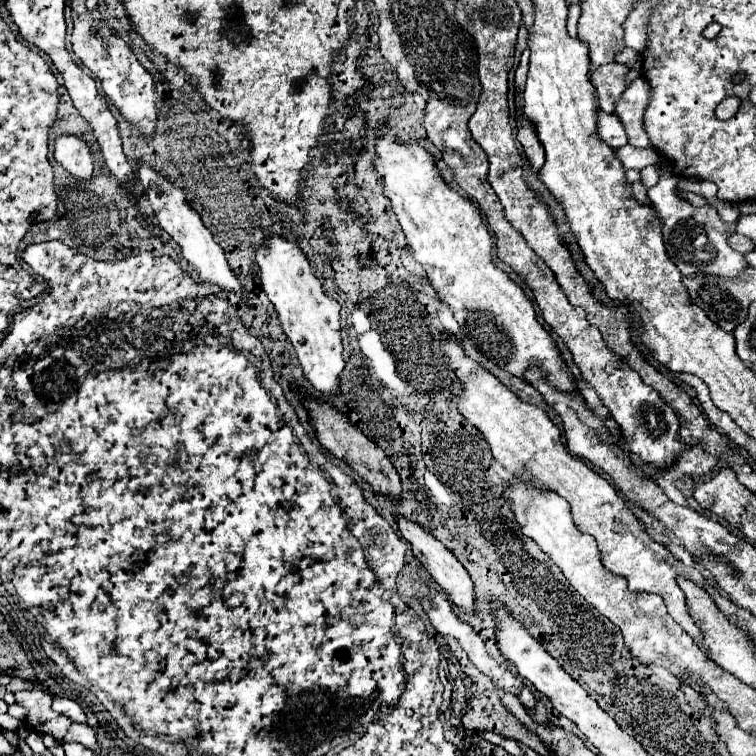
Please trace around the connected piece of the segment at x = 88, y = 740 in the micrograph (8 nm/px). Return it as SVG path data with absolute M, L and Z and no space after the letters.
M72 724L70 730L64 736L64 742L78 742L82 746L86 746L88 750L98 750L98 740L94 730L88 724Z

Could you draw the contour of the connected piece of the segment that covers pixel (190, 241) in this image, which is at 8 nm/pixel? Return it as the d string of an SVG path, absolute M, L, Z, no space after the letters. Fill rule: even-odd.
M140 164L138 178L140 178L142 186L146 188L148 200L150 200L150 204L152 204L152 208L154 208L154 214L156 214L156 218L158 218L160 228L164 228L164 230L168 232L168 236L180 246L182 256L188 260L188 264L190 264L192 268L196 268L200 280L206 282L206 284L216 284L216 286L220 286L222 290L236 294L236 296L240 298L240 302L246 304L244 290L242 290L238 278L232 274L232 270L230 270L230 266L228 266L228 262L226 262L224 250L216 244L216 240L214 240L214 236L210 234L210 230L204 228L198 212L188 206L188 202L184 200L182 190L176 188L174 184L170 184L170 182L168 182L166 178L162 178L154 168L150 168L150 166L146 166L146 164Z

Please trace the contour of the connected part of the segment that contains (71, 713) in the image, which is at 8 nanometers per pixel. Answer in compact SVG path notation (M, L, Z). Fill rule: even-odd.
M54 698L54 710L68 716L72 722L86 722L86 714L84 710L74 702L74 700L68 700L68 698Z

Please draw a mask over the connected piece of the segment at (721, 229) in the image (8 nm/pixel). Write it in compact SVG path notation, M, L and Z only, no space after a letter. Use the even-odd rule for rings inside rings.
M663 170L660 174L660 182L648 190L648 200L652 206L658 210L662 218L662 234L664 234L664 246L670 256L670 260L680 268L684 276L696 274L698 270L704 274L714 274L714 276L726 276L734 278L738 276L748 264L744 256L736 250L732 250L726 242L726 234L734 232L734 224L728 226L722 222L718 216L716 208L712 206L694 206L680 198L677 190L678 176L669 170ZM684 220L694 220L694 222L684 222Z

